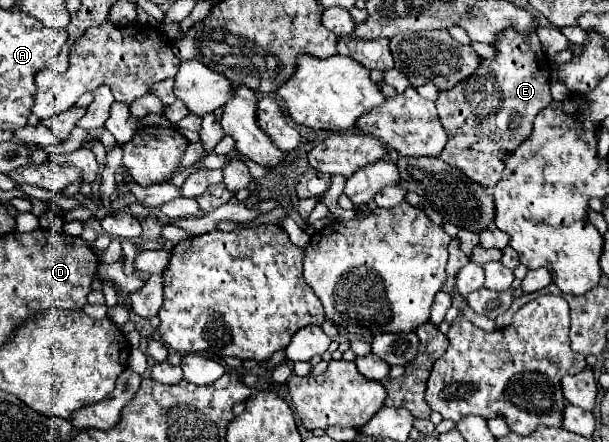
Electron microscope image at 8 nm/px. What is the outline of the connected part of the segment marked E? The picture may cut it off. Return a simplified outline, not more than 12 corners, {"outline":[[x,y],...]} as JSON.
{"outline":[[506,30],[436,100],[440,158],[484,188],[552,102],[536,34]]}

